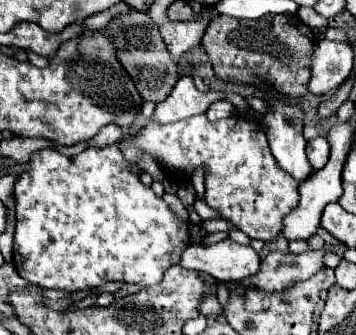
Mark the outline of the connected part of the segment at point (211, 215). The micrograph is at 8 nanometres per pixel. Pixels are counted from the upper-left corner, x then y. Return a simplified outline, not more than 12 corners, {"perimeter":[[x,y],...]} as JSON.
{"perimeter":[[199,199],[193,203],[193,209],[203,221],[221,219],[205,201]]}

